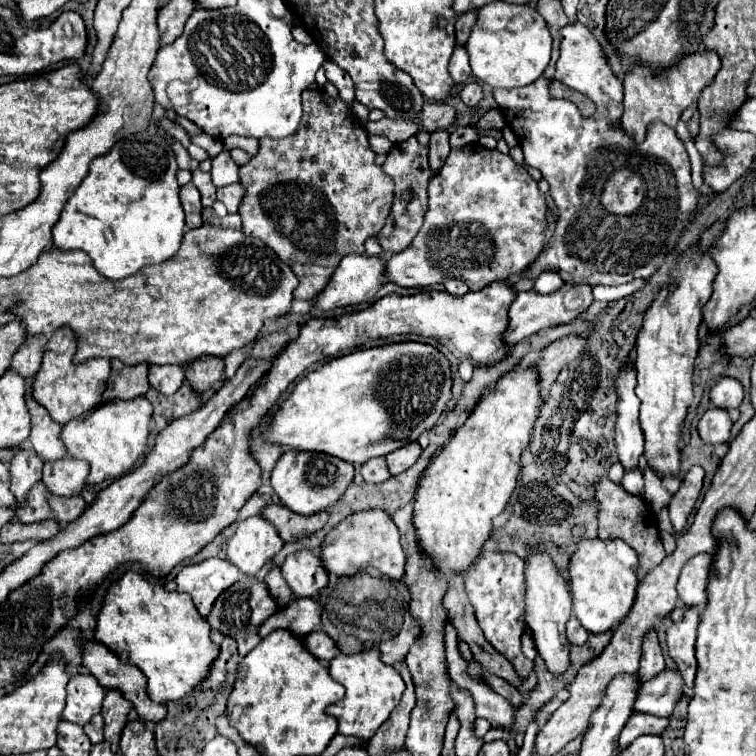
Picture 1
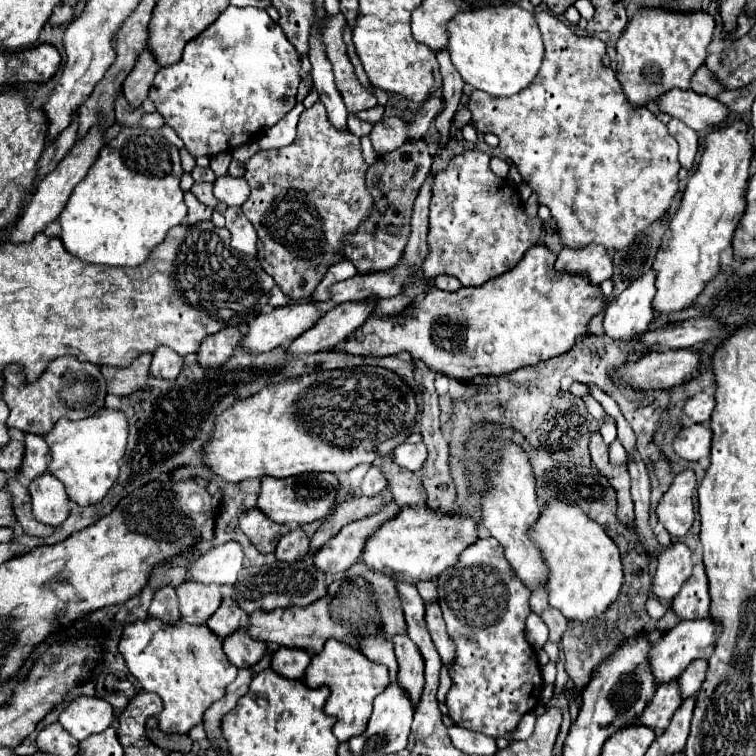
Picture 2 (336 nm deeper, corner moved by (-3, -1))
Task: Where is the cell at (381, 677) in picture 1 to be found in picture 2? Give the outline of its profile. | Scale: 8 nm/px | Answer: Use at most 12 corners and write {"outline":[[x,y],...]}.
{"outline":[[329,639],[305,671],[307,687],[329,687],[333,735],[365,731],[387,667]]}

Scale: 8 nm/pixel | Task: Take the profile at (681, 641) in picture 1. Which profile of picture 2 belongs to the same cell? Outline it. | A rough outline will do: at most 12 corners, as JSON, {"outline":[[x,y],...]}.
{"outline":[[703,561],[675,595],[679,619],[709,615],[709,583]]}

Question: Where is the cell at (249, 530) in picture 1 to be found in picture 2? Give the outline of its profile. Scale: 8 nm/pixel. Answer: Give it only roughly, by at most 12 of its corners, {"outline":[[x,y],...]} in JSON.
{"outline":[[229,541],[195,559],[187,581],[235,583],[241,545]]}

